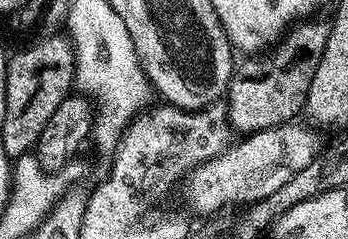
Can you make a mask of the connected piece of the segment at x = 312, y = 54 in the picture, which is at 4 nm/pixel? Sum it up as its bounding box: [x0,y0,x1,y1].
[224,23,330,135]

